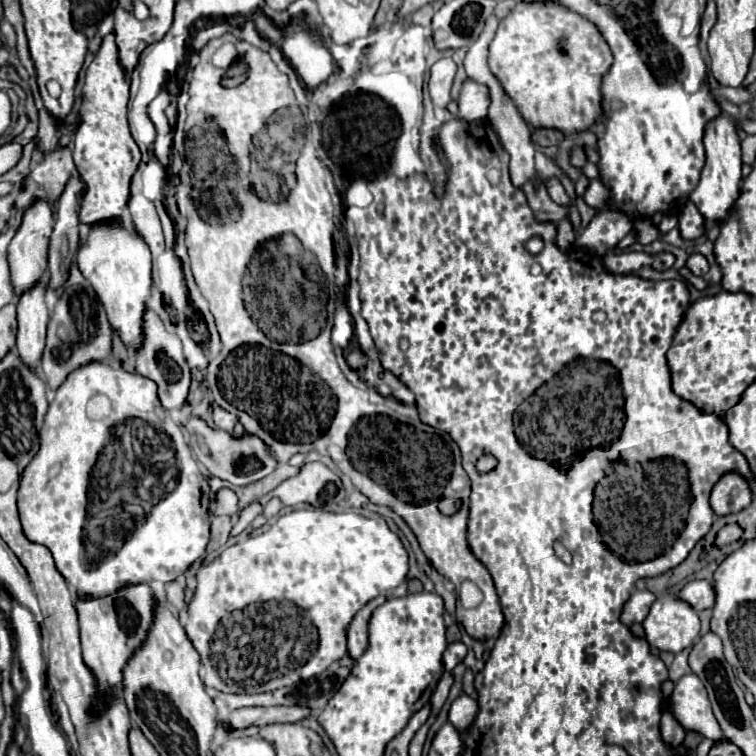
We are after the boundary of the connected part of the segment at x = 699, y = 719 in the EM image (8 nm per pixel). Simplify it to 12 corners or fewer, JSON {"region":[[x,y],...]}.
{"region":[[697,675],[677,681],[671,707],[685,729],[723,739]]}

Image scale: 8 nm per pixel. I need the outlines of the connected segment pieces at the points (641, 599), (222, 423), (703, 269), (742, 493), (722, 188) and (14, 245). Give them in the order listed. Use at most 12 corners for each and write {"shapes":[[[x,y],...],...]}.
{"shapes":[[[635,591],[625,603],[621,621],[641,623],[649,613],[655,595]],[[213,405],[213,421],[219,429],[233,431],[237,417]],[[693,253],[687,259],[687,269],[693,275],[709,271],[705,255]],[[737,473],[723,475],[711,491],[717,517],[751,505],[751,489]],[[725,115],[707,125],[707,163],[689,199],[723,225],[741,195],[741,147]],[[37,201],[9,245],[15,295],[47,271],[51,207]]]}

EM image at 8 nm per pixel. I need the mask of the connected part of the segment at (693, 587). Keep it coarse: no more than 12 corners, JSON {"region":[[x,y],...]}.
{"region":[[689,581],[679,597],[695,611],[713,609],[713,583]]}

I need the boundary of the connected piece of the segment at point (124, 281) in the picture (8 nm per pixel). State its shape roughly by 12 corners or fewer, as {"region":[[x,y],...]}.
{"region":[[119,221],[91,225],[79,269],[137,351],[151,253]]}

